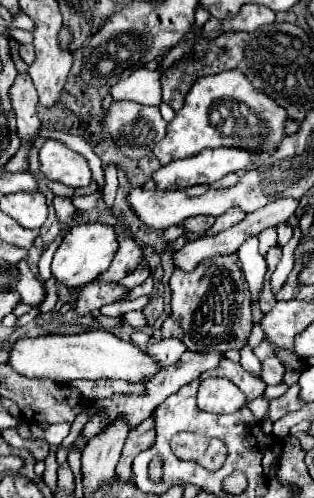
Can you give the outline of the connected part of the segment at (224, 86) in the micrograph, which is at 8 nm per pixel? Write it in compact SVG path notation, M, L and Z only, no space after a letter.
M237 70L199 78L185 98L185 106L167 126L167 136L153 148L161 164L199 154L203 148L245 148L253 154L273 154L285 138L287 112L273 98L257 92Z

